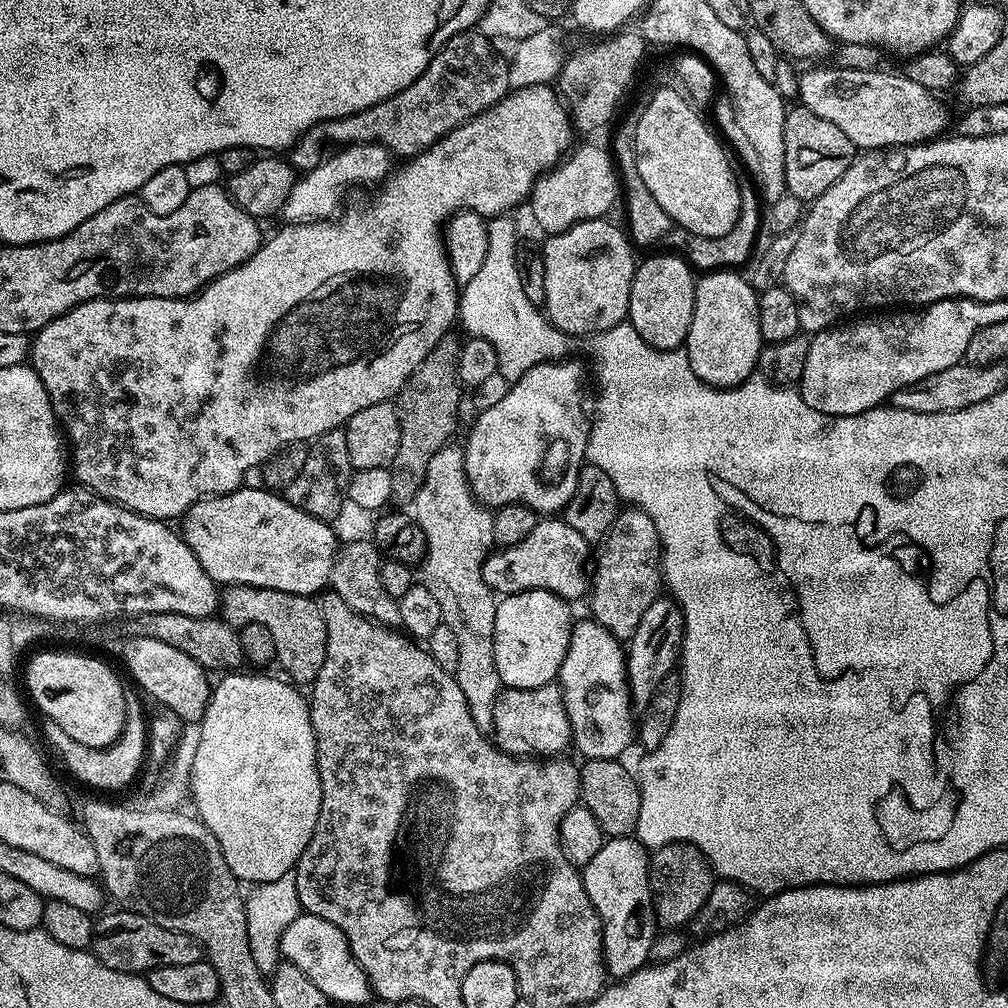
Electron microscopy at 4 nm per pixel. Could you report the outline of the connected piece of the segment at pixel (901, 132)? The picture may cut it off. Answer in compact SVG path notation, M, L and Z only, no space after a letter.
M812 66L809 72L801 71L800 77L800 94L799 103L805 108L814 110L814 114L818 114L818 118L826 118L826 122L834 122L834 126L838 126L838 130L842 130L842 134L846 134L846 138L850 138L850 142L854 142L857 149L860 150L887 150L893 146L907 146L909 144L923 144L931 142L941 135L940 132L948 124L948 108L943 104L941 97L935 92L926 90L922 86L918 86L918 82L910 82L910 78L906 78L899 71L896 72L863 72L860 68L816 68L820 66Z

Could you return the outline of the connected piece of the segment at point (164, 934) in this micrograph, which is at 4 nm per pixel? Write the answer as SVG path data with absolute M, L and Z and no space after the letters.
M115 911L109 916L101 915L101 920L95 921L90 945L92 955L97 956L106 966L110 966L110 970L147 974L158 966L187 966L190 962L202 959L200 943L190 934L166 930L166 926L158 926L158 922L137 912Z

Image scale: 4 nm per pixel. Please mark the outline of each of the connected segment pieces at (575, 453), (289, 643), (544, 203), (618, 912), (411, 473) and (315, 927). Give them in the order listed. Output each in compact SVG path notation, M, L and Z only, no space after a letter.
M564 358L559 362L545 362L535 364L532 368L524 368L520 377L511 381L509 390L495 406L490 406L490 410L480 412L477 420L473 422L472 429L468 432L468 441L462 444L464 449L464 469L466 478L472 486L472 492L481 504L487 504L489 508L495 510L507 504L525 504L536 511L537 514L559 513L570 502L574 494L574 486L578 482L578 474L588 455L588 430L590 427L590 416L584 413L584 368L573 358Z
M234 584L223 589L219 611L223 619L233 626L246 624L266 626L266 630L270 630L274 637L275 663L281 664L288 671L286 676L291 683L297 686L311 686L316 681L318 670L322 670L322 662L326 662L328 635L322 610L313 597Z
M596 144L576 146L556 167L536 179L530 197L532 216L544 234L564 232L583 220L607 217L608 211L616 204L616 195L619 197L621 192L622 184L613 153L607 147L599 148Z
M635 835L614 836L605 839L598 854L582 868L586 894L590 894L590 902L602 921L604 967L612 978L623 978L645 967L650 946L654 946L658 935L650 894L649 859L649 849Z
M445 338L439 340L418 362L414 374L394 397L396 413L400 419L400 441L398 454L394 454L394 462L390 466L393 480L392 495L396 500L411 501L426 478L426 469L430 467L430 458L438 454L451 440L452 431L456 428L456 419L460 416L460 383L457 372L461 341Z
M302 914L286 926L280 939L280 955L289 964L293 964L326 994L329 1001L340 1004L368 1004L374 1000L374 993L362 966L354 958L350 946L346 942L346 934L338 930L326 918L318 918Z

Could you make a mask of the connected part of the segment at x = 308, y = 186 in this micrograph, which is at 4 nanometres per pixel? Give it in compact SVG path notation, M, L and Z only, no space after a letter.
M350 144L341 147L332 157L321 159L314 170L303 173L297 179L282 209L283 219L288 222L327 220L341 211L344 191L355 184L368 184L371 180L383 182L394 168L394 157L381 144Z

